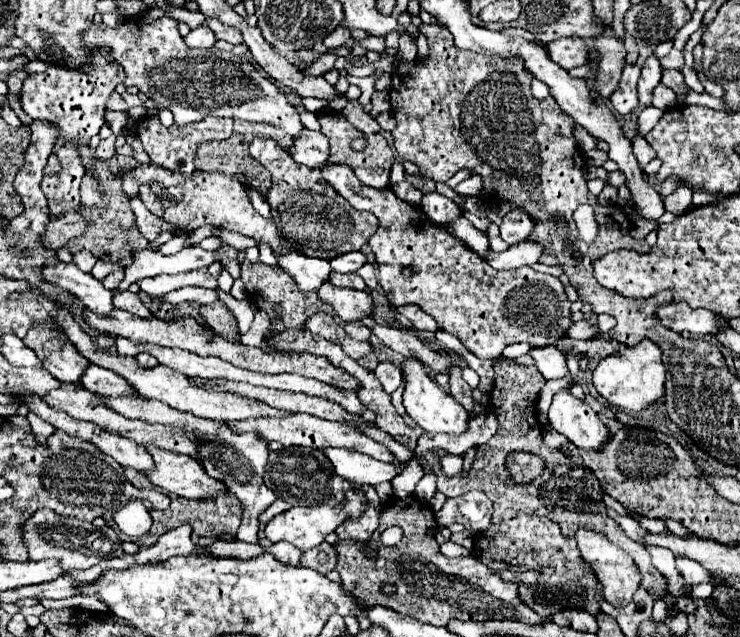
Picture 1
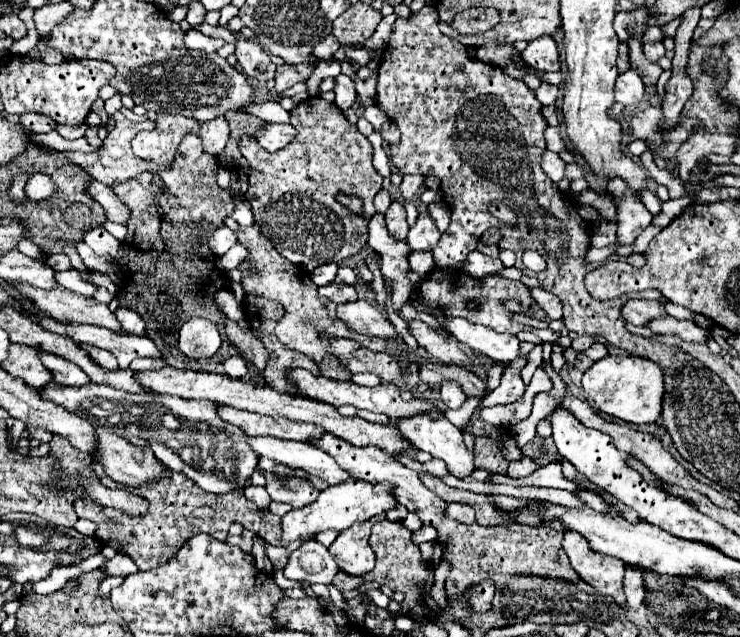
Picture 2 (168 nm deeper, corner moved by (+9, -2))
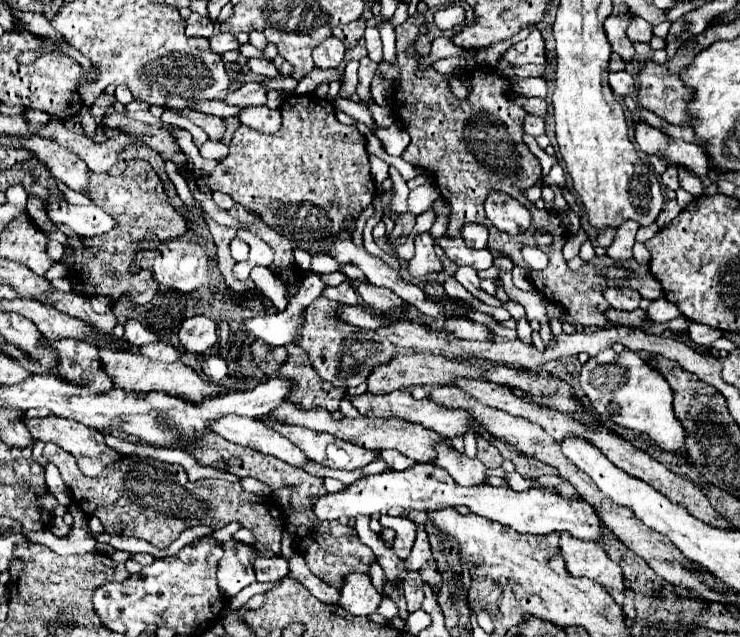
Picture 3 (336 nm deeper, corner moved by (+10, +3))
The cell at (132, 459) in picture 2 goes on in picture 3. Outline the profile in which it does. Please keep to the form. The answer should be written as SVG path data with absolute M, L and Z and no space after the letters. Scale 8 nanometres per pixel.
M48 415L44 419L26 419L28 423L28 429L32 433L32 437L36 441L44 441L44 443L56 443L58 447L62 447L64 451L70 451L76 459L78 459L78 467L82 473L94 477L94 475L100 475L100 471L108 465L108 463L116 463L116 461L122 461L124 455L120 455L118 451L114 451L112 447L108 447L104 443L104 433L96 431L96 429L90 429L86 425L80 425L76 423L74 419L66 419L66 417L56 417L56 415Z

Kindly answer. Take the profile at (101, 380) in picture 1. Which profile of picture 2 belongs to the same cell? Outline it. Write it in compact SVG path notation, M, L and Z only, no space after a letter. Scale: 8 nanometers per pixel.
M41 352L41 362L53 374L53 382L63 386L85 386L89 384L89 376L71 360L61 356L53 356L49 352Z

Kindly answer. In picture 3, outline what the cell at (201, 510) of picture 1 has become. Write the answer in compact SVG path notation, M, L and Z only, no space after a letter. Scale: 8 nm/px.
M46 443L44 457L60 469L74 503L84 513L96 515L104 525L104 531L110 535L138 537L150 541L158 549L168 549L188 527L208 525L212 529L222 529L224 525L238 521L242 527L252 531L258 551L266 557L280 555L280 531L284 527L280 511L268 497L248 493L240 483L218 479L206 483L190 481L188 473L180 465L162 463L142 455L126 455L126 459L108 465L100 475L88 477L78 469L76 459L68 451L52 443Z

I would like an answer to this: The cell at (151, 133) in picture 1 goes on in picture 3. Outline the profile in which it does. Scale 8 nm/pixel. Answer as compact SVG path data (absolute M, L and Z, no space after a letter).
M182 109L182 111L180 111L180 117L186 117L186 119L190 119L194 125L202 127L202 129L206 131L206 135L210 137L210 141L220 141L222 135L224 135L224 127L226 127L224 117L200 113L200 111L194 111L194 109Z

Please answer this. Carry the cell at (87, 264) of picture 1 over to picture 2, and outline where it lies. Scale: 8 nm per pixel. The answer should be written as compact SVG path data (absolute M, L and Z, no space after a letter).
M53 254L49 256L47 264L53 268L53 270L69 270L71 264L69 264L69 258L65 254Z

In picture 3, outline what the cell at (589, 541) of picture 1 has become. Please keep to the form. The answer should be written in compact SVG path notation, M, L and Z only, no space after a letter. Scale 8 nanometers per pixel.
M568 531L560 533L560 549L566 561L566 569L574 577L588 577L608 589L618 605L624 601L624 575L618 563L614 563L604 545L600 543L584 543L572 537Z

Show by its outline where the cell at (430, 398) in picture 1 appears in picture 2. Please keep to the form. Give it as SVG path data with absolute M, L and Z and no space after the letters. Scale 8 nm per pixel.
M413 416L399 420L399 428L417 450L441 458L455 478L467 478L475 470L473 452L463 444L463 432L447 418L433 420L431 416Z

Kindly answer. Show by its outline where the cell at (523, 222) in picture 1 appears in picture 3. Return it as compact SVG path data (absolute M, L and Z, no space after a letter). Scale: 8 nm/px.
M468 223L462 227L462 237L466 239L466 243L474 249L482 249L488 243L488 229L484 225L476 225L476 223Z

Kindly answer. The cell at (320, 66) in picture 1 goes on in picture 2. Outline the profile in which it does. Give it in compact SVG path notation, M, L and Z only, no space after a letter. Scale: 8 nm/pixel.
M281 64L277 66L277 72L275 72L275 88L273 92L269 92L269 98L273 94L281 94L283 90L295 86L297 82L303 82L311 76L313 72L313 66L309 64L297 64L297 66L287 66L287 64Z

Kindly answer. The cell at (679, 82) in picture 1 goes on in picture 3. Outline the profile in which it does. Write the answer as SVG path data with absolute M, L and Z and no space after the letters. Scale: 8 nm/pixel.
M612 13L604 23L612 51L616 51L624 61L634 59L634 55L636 55L634 43L626 35L626 29L632 23L632 17L634 17L632 13Z

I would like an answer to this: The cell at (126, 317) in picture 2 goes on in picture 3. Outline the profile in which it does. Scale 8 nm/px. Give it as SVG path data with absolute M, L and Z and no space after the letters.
M128 319L126 323L124 323L124 337L132 343L132 345L144 345L144 343L152 343L152 341L156 341L158 337L152 333L152 331L148 331L142 323L136 323L136 319Z

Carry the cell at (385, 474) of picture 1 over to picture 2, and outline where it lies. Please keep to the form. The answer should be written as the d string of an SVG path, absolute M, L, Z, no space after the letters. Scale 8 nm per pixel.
M255 436L247 440L253 452L257 452L257 456L267 456L289 468L299 468L311 476L317 476L329 482L331 486L341 484L349 478L349 474L341 470L327 452L323 452L321 448L313 444L279 440L273 436Z

